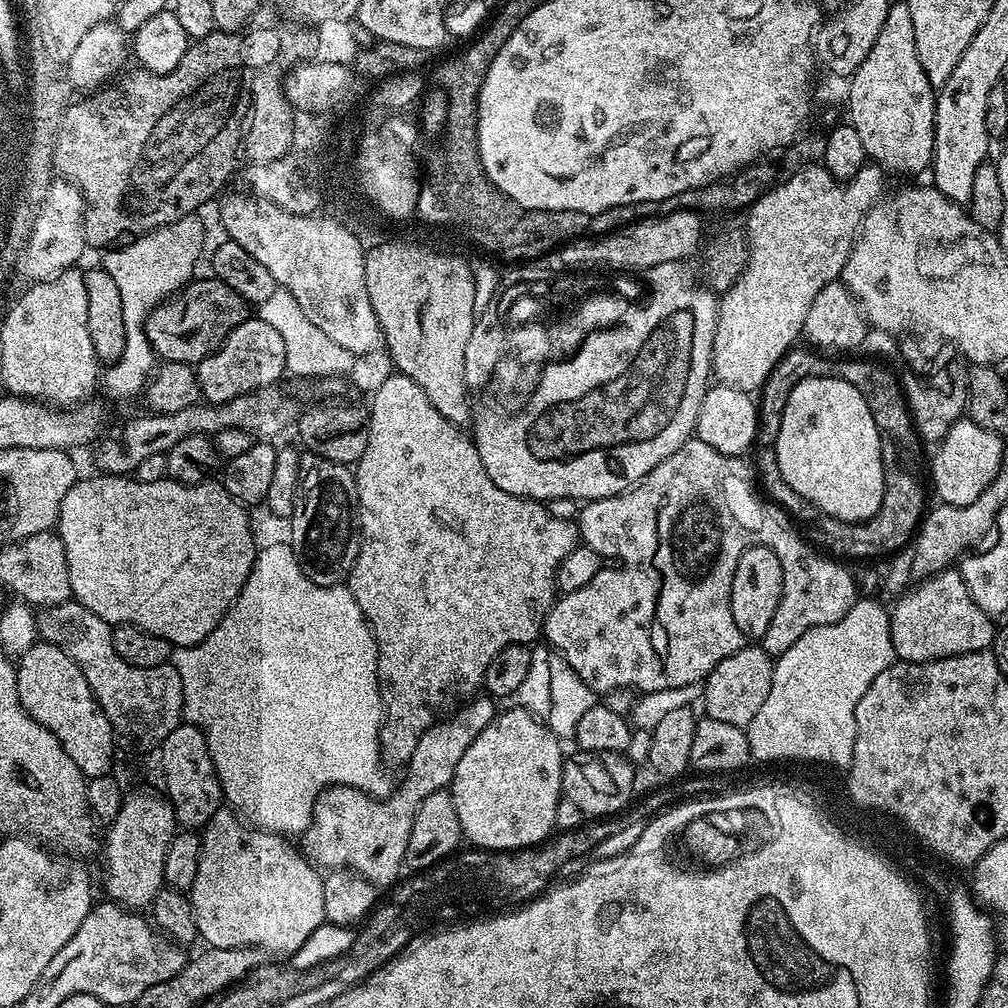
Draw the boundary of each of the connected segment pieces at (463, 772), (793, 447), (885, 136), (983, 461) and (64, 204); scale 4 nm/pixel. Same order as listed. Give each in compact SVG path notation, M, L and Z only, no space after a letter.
M521 710L501 711L491 720L478 738L470 742L458 770L454 774L450 791L458 810L458 822L464 836L472 839L480 850L519 850L531 848L553 835L556 828L556 802L558 777L564 772L565 753L560 753L561 741L549 732L539 719Z
M810 377L790 390L774 433L774 451L782 478L804 502L821 508L825 517L866 521L882 506L883 464L878 426L866 399L850 382L838 377Z
M906 2L900 4L893 3L886 14L886 22L882 22L882 30L878 38L874 41L874 46L870 46L870 54L866 54L866 62L858 66L858 70L847 81L848 84L848 116L847 119L858 130L858 138L862 138L864 155L869 161L875 162L885 173L891 172L920 172L929 167L934 154L934 126L936 125L936 92L934 85L928 81L922 66L918 62L918 50L914 46L914 18L910 18L910 6Z
M961 418L939 441L936 457L932 460L932 484L936 487L940 504L966 506L990 486L994 474L1000 469L1006 444L996 433L978 426L972 420Z
M67 180L56 184L50 194L44 196L36 221L32 224L32 233L24 247L22 263L18 272L28 282L53 280L59 272L77 263L76 259L84 252L84 199L78 189Z

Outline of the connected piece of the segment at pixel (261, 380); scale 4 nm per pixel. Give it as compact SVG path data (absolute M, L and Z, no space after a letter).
M249 318L230 330L220 346L195 365L195 370L201 397L207 403L219 406L238 396L269 389L280 375L285 375L286 345L278 330L259 318Z

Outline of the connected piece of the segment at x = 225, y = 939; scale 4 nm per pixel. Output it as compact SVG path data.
M221 806L216 813L208 819L202 829L202 843L200 857L198 858L198 874L194 874L194 886L190 889L193 918L196 919L196 931L199 939L205 940L208 948L259 948L265 953L285 952L294 953L316 927L325 923L324 919L324 882L321 873L315 864L304 855L303 851L291 839L275 832L266 832L263 828L249 826L231 807Z

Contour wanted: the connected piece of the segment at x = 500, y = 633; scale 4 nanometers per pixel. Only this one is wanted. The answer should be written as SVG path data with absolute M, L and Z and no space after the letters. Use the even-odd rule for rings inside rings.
M399 374L385 375L380 381L380 385L371 393L372 405L367 405L368 414L368 431L372 434L372 440L366 438L366 450L362 450L362 458L354 466L354 475L356 477L356 506L358 509L358 527L360 536L368 536L368 544L360 544L360 553L352 567L352 573L349 574L346 586L352 592L353 598L358 602L358 606L362 610L362 614L368 619L368 625L372 628L372 633L376 639L376 649L378 650L378 678L380 679L380 698L384 702L386 709L384 713L384 723L380 730L380 758L385 765L400 764L407 765L408 759L414 754L414 746L418 742L418 738L422 738L422 734L426 729L435 724L437 720L443 720L445 716L456 711L465 702L473 699L481 691L484 683L484 675L486 674L486 666L490 666L490 662L494 662L494 658L498 654L498 650L502 650L511 644L531 645L533 642L541 639L544 631L544 620L548 612L551 610L554 601L558 596L556 586L556 571L562 562L562 558L566 558L566 554L570 554L578 547L578 528L575 523L572 524L568 520L563 520L560 516L555 516L552 512L547 512L545 505L539 500L529 500L527 496L515 496L514 494L506 494L506 490L498 490L498 486L494 486L494 482L490 478L490 474L486 474L486 470L482 466L482 458L478 454L475 443L467 435L464 436L457 425L451 424L446 418L442 418L442 414L438 412L430 404L430 398L426 398L426 394L422 394L422 390L410 378ZM419 556L425 556L424 560L424 584L420 584L420 572L416 567L419 566Z

